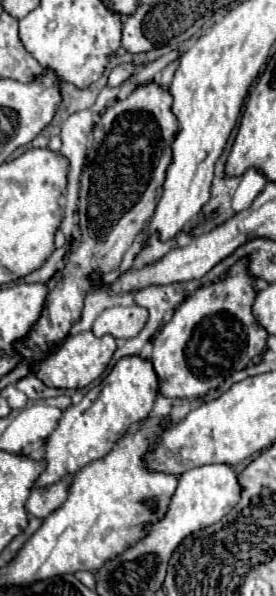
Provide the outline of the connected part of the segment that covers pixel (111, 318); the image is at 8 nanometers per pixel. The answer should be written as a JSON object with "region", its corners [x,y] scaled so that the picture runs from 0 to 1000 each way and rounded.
{"region":[[[475,512],[475,515],[402,515],[380,518],[351,535],[337,539],[330,555],[344,562],[402,559],[424,569],[489,565],[533,542],[533,522],[518,515]]]}

